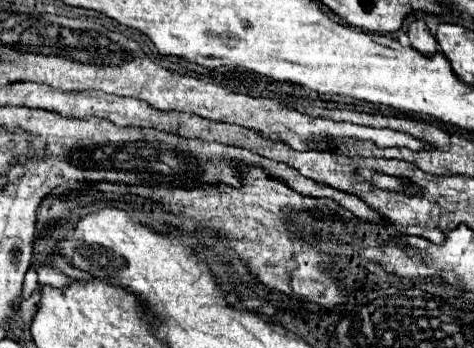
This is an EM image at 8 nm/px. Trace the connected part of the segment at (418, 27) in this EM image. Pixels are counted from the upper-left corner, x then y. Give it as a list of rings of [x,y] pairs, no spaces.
[[[415,19],[407,31],[409,35],[409,41],[411,41],[411,47],[417,49],[419,53],[431,57],[437,53],[437,41],[435,37],[429,33],[429,29],[425,27],[425,23],[421,19]]]

